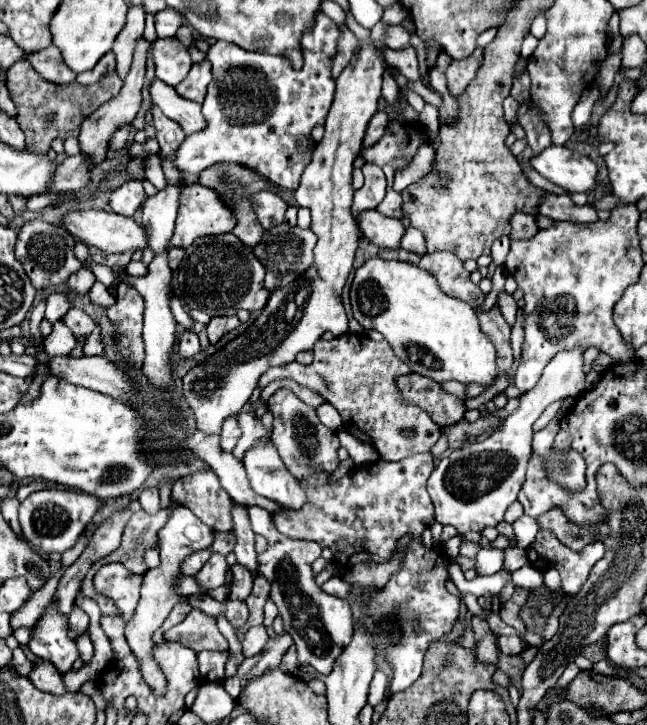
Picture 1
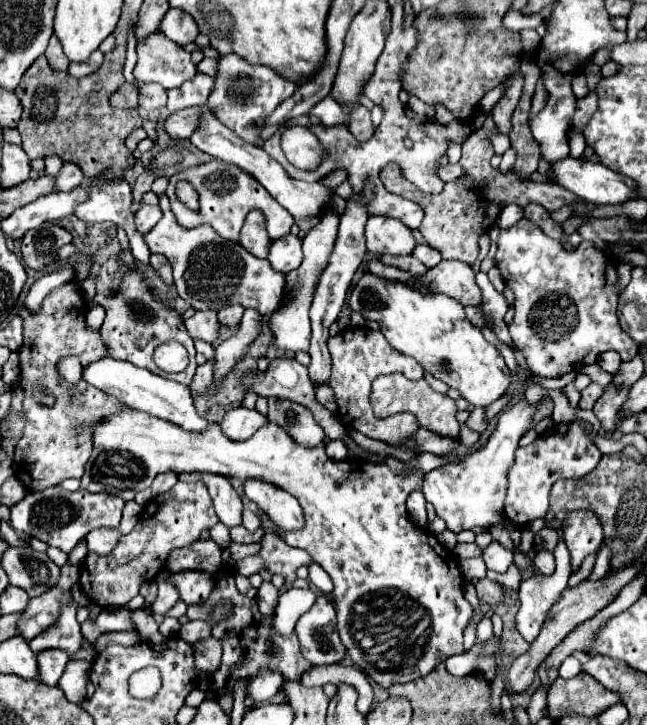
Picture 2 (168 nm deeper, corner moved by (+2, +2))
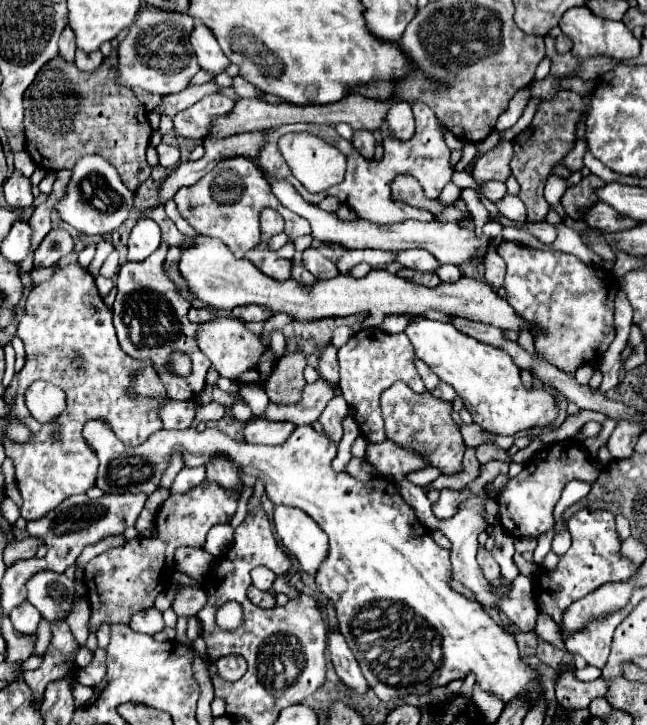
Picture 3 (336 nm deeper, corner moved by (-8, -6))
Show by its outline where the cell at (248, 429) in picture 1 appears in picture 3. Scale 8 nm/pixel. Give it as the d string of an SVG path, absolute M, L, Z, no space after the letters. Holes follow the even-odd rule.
M98 419L88 421L82 435L98 454L100 464L96 486L104 494L154 494L174 454L180 454L184 466L188 468L206 466L214 458L226 458L234 462L244 474L262 480L266 494L274 504L296 506L308 512L310 518L316 520L316 524L328 534L330 544L328 558L316 572L318 590L334 602L340 632L354 652L364 678L380 700L400 700L408 694L422 696L438 686L446 686L452 680L464 678L470 670L476 672L476 682L484 690L498 694L506 704L522 692L530 692L530 700L534 702L544 690L536 674L520 660L514 636L500 628L478 602L472 602L452 590L450 552L432 540L430 532L418 522L414 510L402 498L396 484L384 476L372 476L368 482L360 482L346 472L336 472L332 468L336 442L320 436L312 426L296 426L288 440L278 446L252 446L248 442L238 442L218 428L206 428L204 432L198 432L196 428L162 428L138 446L124 446L109 424Z

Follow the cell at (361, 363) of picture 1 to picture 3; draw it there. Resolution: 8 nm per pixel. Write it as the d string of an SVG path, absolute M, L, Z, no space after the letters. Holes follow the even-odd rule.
M366 328L356 332L340 350L338 350L338 364L340 364L340 390L344 400L354 412L354 420L360 426L362 436L368 442L384 442L384 420L380 408L380 395L386 388L392 386L396 380L406 382L414 392L419 394L426 391L420 374L414 366L414 350L406 334L388 334L380 328Z

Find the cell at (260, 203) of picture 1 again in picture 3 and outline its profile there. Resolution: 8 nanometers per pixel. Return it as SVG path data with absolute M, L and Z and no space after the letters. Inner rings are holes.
M232 158L228 162L220 162L220 166L216 166L216 170L208 172L204 178L200 178L194 186L188 188L180 188L174 196L174 202L178 204L178 212L182 214L182 218L198 232L204 236L216 236L220 238L236 258L242 258L252 246L256 246L256 242L260 242L260 224L258 224L258 216L262 208L274 208L278 210L284 220L286 220L286 236L288 236L288 244L282 246L282 254L284 258L292 258L294 256L294 240L310 234L310 226L304 218L300 218L298 214L292 214L290 210L284 210L284 206L280 206L280 202L276 202L276 196L270 190L270 184L264 180L260 168L256 166L256 162L246 160L246 158Z

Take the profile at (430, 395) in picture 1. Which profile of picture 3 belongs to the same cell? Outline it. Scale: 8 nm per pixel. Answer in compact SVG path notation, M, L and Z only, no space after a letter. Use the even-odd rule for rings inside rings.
M394 382L380 396L380 408L384 418L386 436L396 444L410 446L412 450L424 454L432 466L438 466L444 474L454 474L462 470L462 454L466 450L460 428L452 420L452 402L434 398L428 390L418 394L404 382Z

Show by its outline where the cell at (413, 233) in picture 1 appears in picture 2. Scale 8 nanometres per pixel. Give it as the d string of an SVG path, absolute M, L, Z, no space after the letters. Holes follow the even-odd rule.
M416 246L412 256L416 256L426 268L434 268L434 266L438 266L438 262L442 262L442 256L438 254L438 250L434 250L430 246Z

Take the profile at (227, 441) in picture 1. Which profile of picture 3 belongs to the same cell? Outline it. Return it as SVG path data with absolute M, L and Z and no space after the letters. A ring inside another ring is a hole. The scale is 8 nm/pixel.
M252 418L244 426L244 440L248 444L280 444L294 430L292 422L272 422L264 418Z

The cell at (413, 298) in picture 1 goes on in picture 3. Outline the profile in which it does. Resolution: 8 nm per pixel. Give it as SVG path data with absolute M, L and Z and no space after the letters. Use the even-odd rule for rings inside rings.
M414 316L414 322L408 322L404 334L410 338L416 356L424 360L442 382L456 390L474 422L484 430L512 436L520 430L546 426L556 418L556 398L544 390L526 390L520 382L520 370L502 350L478 342L456 330L452 324L430 320L426 316Z

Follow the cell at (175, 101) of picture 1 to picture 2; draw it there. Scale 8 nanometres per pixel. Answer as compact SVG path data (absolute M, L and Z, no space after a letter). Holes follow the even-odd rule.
M202 114L202 124L190 136L190 142L198 150L202 150L202 152L206 152L206 154L210 154L214 158L220 158L224 162L236 164L238 168L242 168L248 174L252 174L272 194L272 198L276 198L276 202L282 204L296 220L318 218L318 214L322 214L322 206L330 206L330 210L334 210L338 216L342 216L344 210L346 210L346 200L342 200L340 196L336 196L330 188L324 188L320 182L312 182L310 184L310 182L302 182L302 180L290 178L284 172L284 168L278 162L274 162L262 148L250 146L248 142L242 142L242 138L238 138L230 128L222 126L218 122L218 118L214 118L212 114Z

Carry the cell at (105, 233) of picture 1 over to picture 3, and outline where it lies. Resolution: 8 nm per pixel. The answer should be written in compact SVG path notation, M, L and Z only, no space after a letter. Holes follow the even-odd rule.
M194 236L192 246L180 248L180 274L188 282L190 292L208 304L214 310L232 310L236 306L256 304L272 314L288 314L294 322L310 322L326 316L352 316L352 314L368 314L362 321L362 328L378 328L388 314L424 314L428 310L438 310L450 316L472 318L480 322L488 322L494 326L502 326L502 330L520 330L530 328L512 306L500 298L492 286L486 282L478 282L474 278L462 276L456 282L442 282L436 288L428 288L386 270L370 270L364 278L354 276L336 276L330 280L316 280L310 288L288 280L274 280L262 274L252 262L246 258L236 258L224 242L212 236Z

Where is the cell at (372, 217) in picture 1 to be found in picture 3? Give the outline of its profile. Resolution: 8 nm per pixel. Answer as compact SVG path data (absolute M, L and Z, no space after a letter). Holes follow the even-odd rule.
M396 250L394 252L394 262L404 266L404 268L414 268L414 270L424 270L424 272L434 272L440 262L428 254L426 250Z

